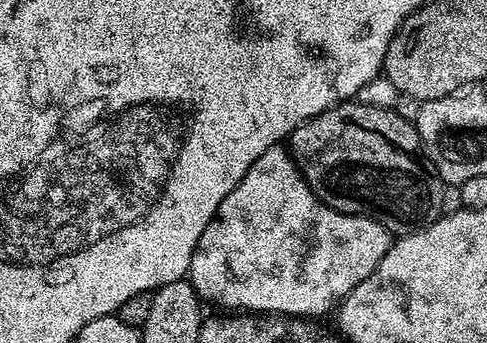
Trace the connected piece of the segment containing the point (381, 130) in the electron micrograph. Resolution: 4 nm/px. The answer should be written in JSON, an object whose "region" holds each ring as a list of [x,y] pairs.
{"region":[[[357,102],[335,104],[333,108],[324,110],[319,116],[314,116],[310,120],[305,120],[299,128],[294,129],[288,137],[288,151],[294,160],[294,165],[298,167],[306,180],[306,185],[314,191],[321,204],[327,204],[329,208],[334,208],[337,212],[346,212],[349,216],[372,218],[376,222],[380,222],[380,226],[387,228],[395,237],[411,236],[414,232],[419,232],[421,228],[426,228],[434,223],[442,215],[441,194],[443,183],[438,179],[434,169],[430,167],[422,151],[422,142],[418,139],[418,129],[411,121],[398,117],[389,108],[373,108]]]}

